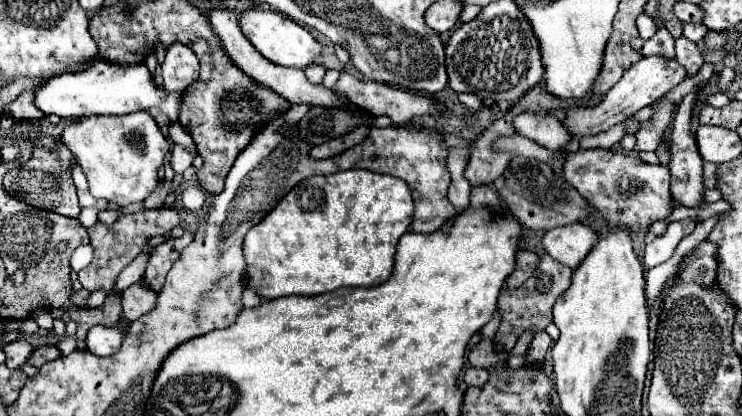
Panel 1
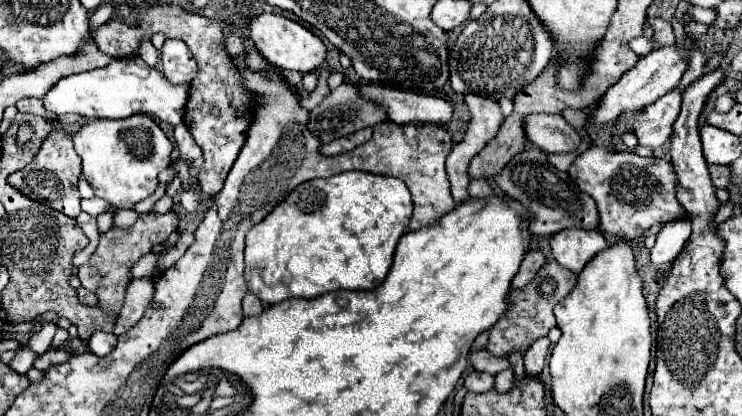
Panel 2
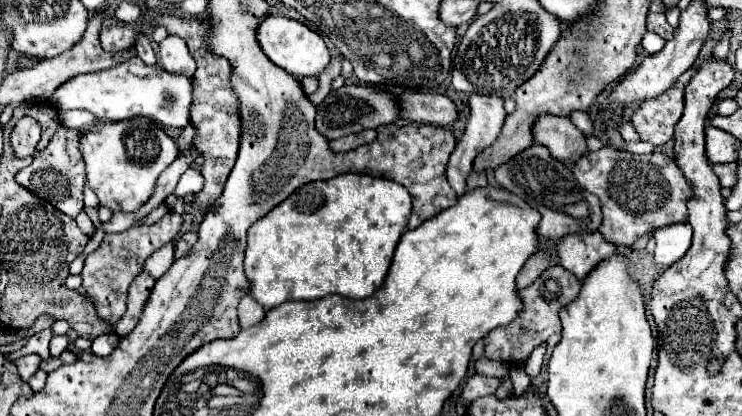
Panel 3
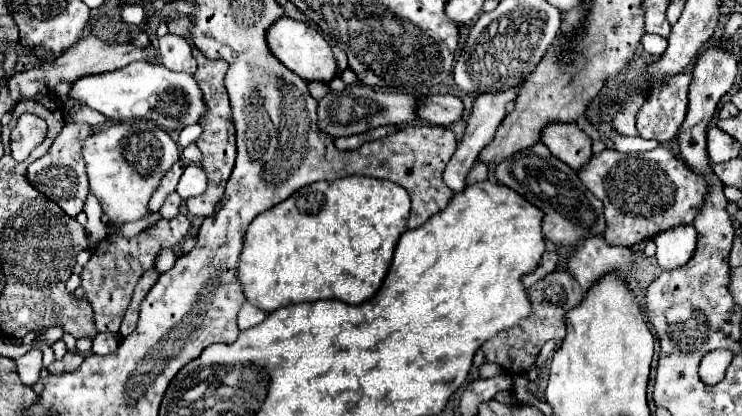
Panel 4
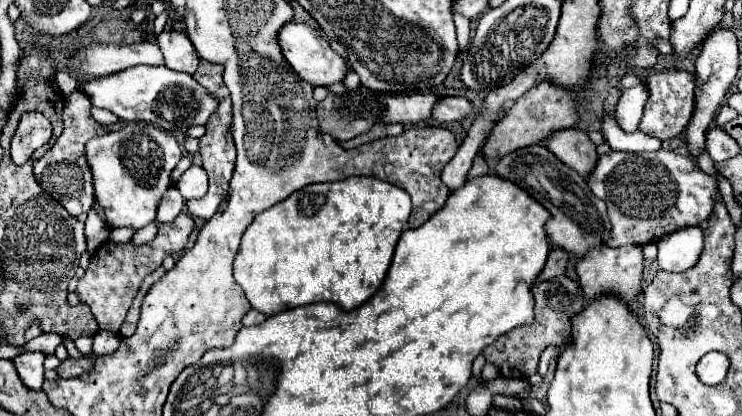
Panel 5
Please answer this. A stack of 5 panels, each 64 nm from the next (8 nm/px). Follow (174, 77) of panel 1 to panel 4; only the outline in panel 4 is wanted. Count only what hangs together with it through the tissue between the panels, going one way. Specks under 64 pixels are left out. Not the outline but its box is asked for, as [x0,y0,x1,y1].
[158,34,196,74]

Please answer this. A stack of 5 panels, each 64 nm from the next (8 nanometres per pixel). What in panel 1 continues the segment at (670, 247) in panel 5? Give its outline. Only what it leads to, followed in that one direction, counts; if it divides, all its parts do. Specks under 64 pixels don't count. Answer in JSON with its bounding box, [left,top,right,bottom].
[642,218,696,268]

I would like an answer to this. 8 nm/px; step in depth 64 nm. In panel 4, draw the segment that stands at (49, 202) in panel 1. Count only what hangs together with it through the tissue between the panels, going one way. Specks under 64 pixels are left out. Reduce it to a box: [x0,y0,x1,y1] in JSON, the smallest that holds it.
[26,122,92,216]

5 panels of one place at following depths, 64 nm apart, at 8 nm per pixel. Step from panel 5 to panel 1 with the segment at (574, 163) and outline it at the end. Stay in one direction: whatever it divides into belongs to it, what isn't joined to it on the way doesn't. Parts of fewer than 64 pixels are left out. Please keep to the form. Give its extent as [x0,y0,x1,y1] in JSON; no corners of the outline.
[512,112,570,150]

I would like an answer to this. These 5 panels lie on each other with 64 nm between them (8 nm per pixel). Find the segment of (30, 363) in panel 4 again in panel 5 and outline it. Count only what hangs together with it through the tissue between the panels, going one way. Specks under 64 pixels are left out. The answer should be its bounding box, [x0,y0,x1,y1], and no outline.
[12,352,44,390]

